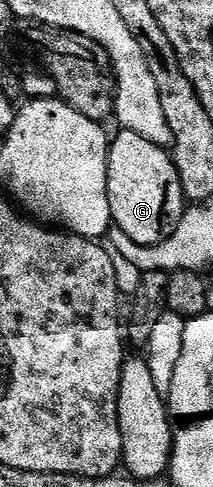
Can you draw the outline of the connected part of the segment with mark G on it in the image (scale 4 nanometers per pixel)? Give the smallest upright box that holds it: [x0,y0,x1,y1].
[107,128,185,246]

